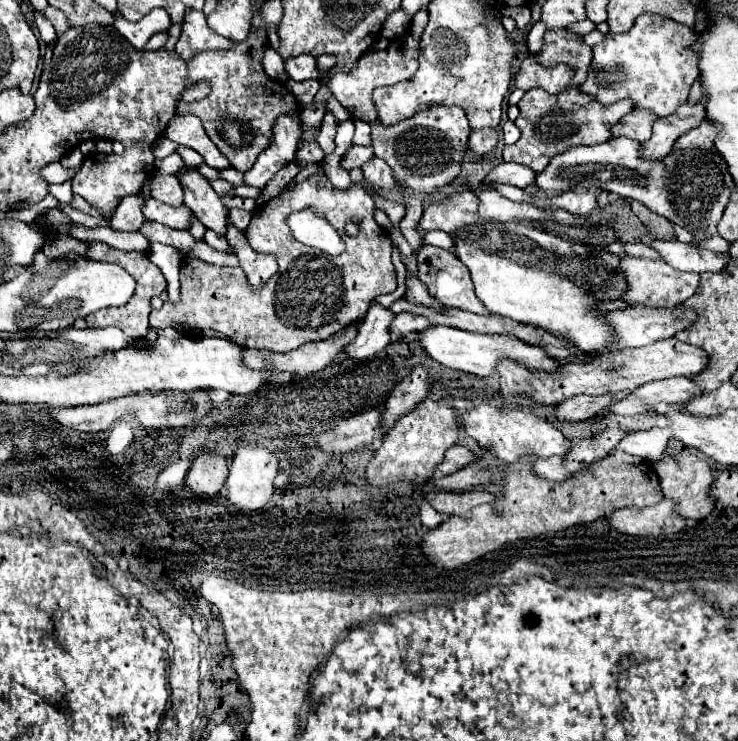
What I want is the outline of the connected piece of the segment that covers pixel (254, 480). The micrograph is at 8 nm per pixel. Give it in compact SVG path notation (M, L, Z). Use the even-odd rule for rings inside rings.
M253 444L253 446L241 446L233 458L233 464L229 466L229 476L225 480L225 498L241 508L243 512L255 512L267 506L275 492L275 478L279 474L279 454Z

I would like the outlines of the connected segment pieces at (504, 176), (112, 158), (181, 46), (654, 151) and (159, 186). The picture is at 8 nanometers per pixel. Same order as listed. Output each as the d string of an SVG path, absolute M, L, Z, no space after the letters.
M503 162L497 168L493 168L489 172L489 176L485 178L487 182L501 182L501 184L511 184L517 188L527 188L529 184L535 182L535 172L527 166L521 164L511 164L511 162Z
M137 140L133 146L127 146L123 154L95 154L83 160L81 170L73 178L73 192L83 196L101 216L111 218L119 200L127 194L137 194L141 186L155 174L155 156L151 152L151 144L145 140Z
M187 8L185 20L183 20L183 30L177 42L177 52L183 60L191 58L191 52L201 52L207 48L229 48L233 42L217 36L215 32L209 30L205 22L205 14L195 8Z
M703 94L703 98L699 102L695 102L695 104L683 102L683 104L679 104L675 114L659 118L653 124L653 136L647 142L643 142L643 156L649 160L659 160L667 152L671 152L675 140L681 134L685 134L689 128L695 128L701 122L701 118L705 118L707 100L709 100L707 94Z
M155 174L151 178L151 196L157 200L163 200L171 206L179 206L183 204L183 192L181 192L181 184L175 176L171 174Z

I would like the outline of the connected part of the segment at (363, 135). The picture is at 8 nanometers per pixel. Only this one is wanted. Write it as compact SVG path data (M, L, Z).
M355 118L355 136L353 136L353 144L371 144L371 130L369 130L369 124L363 122L363 120L357 120Z

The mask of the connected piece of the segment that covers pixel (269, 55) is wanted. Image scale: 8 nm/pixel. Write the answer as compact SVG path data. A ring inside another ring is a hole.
M269 46L267 52L265 52L265 58L263 58L263 68L267 72L267 76L271 76L273 80L279 80L279 82L287 82L291 76L287 74L285 70L285 60Z

